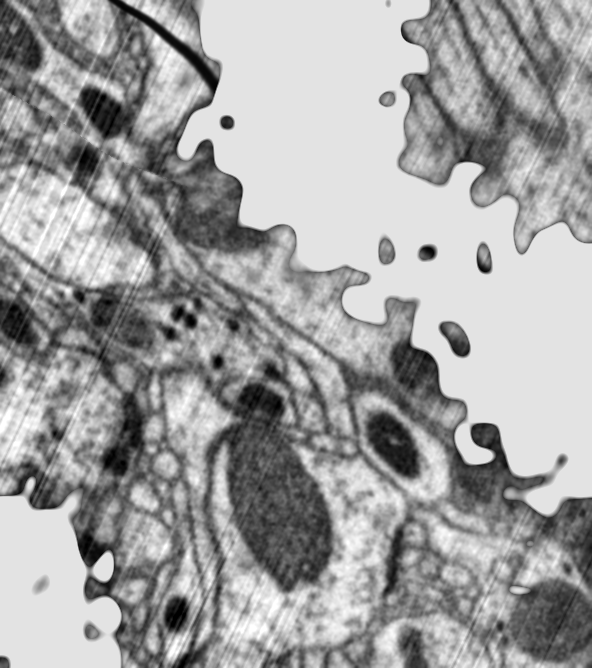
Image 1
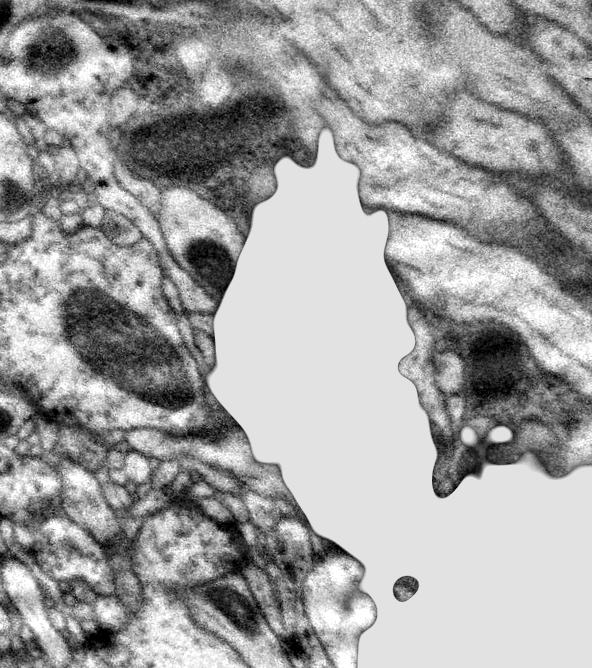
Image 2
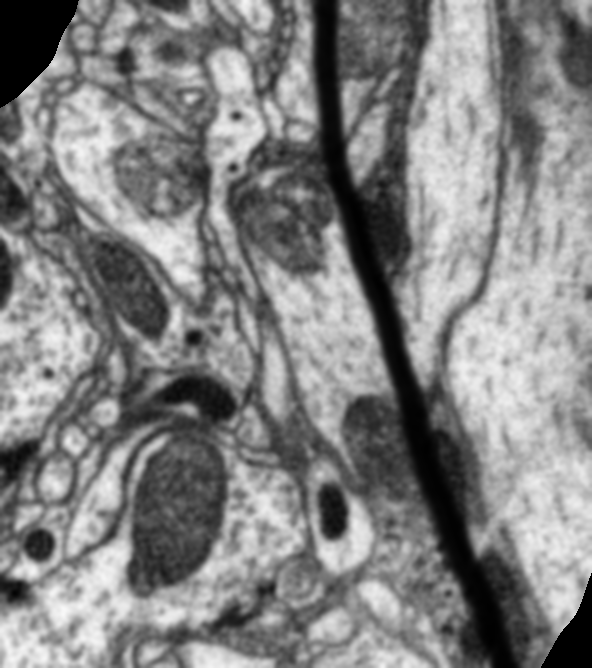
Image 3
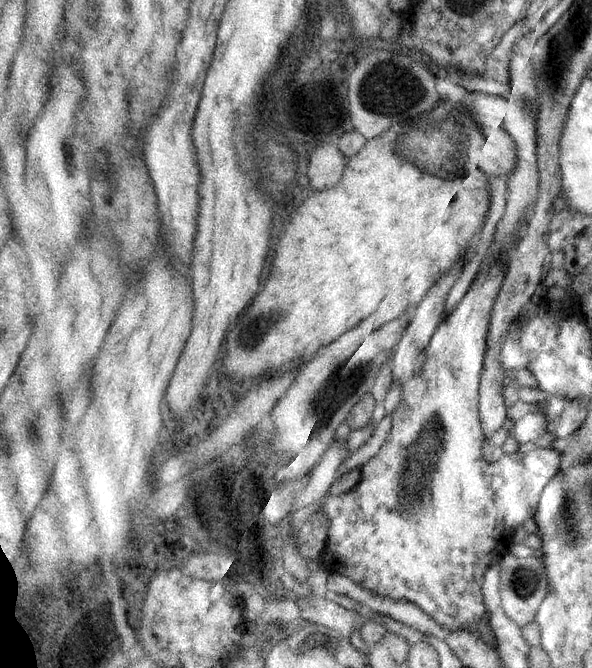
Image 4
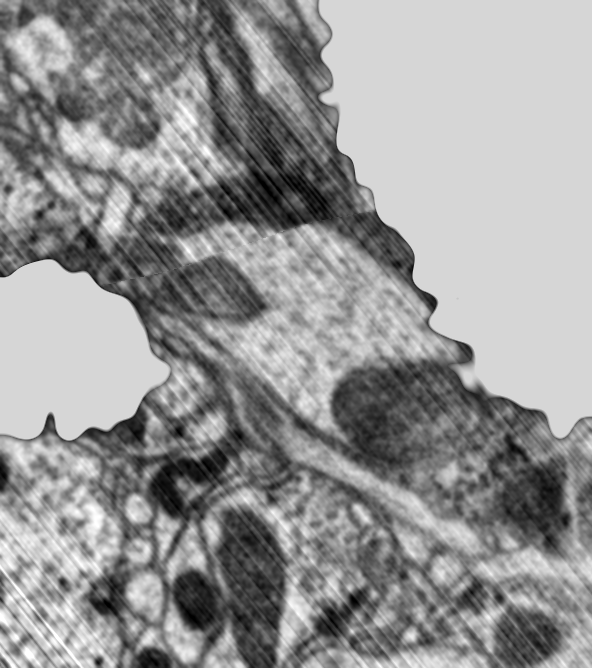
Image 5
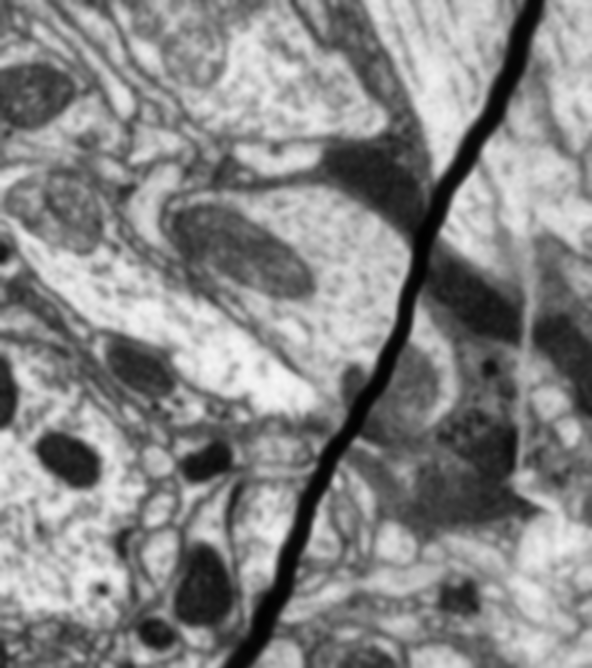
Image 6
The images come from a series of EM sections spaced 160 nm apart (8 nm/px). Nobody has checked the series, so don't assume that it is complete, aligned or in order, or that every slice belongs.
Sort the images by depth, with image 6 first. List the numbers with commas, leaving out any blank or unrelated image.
6, 5, 3, 1, 2, 4

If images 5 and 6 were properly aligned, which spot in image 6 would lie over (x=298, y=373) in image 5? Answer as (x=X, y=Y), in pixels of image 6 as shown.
(x=303, y=341)

